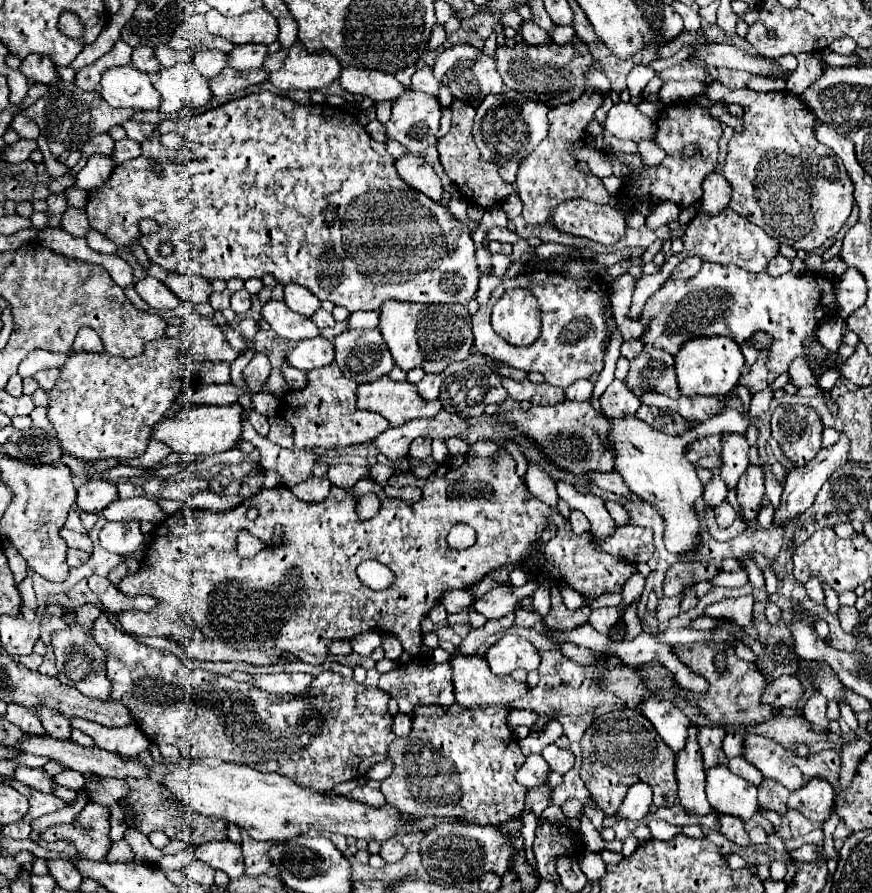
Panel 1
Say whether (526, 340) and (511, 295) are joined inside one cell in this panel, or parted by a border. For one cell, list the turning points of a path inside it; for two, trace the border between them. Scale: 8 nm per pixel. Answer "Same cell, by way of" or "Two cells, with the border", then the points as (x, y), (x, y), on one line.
Same cell, by way of (528, 337), (515, 303)

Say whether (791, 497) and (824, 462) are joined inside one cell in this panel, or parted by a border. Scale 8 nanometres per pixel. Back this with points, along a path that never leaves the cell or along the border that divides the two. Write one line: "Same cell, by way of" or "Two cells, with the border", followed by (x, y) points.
Same cell, by way of (811, 482)

